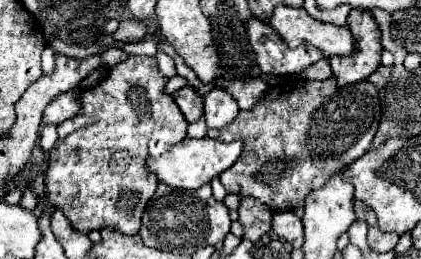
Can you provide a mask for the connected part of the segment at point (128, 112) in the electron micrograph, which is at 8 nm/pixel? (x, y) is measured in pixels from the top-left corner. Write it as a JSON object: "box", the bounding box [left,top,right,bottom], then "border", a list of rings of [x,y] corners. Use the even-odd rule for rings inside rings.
{"box":[44,55,188,235],"border":[[[130,55],[126,61],[106,69],[106,77],[94,87],[80,91],[78,115],[58,125],[58,141],[48,153],[44,185],[50,203],[64,211],[74,229],[88,233],[92,229],[114,227],[126,235],[138,233],[142,211],[158,187],[158,177],[146,167],[148,141],[158,135],[168,135],[168,143],[180,143],[188,127],[172,95],[164,93],[166,81],[168,79],[158,71],[156,57]]]}

